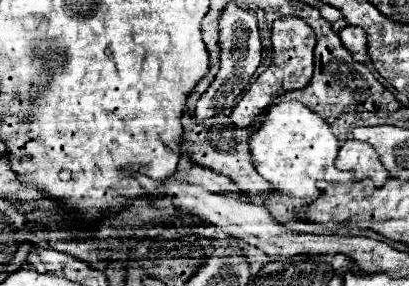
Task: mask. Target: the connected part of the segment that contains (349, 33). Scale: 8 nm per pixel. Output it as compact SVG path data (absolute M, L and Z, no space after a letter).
M344 27L342 31L338 31L344 47L354 53L354 51L360 51L360 53L366 53L366 35L360 27Z

